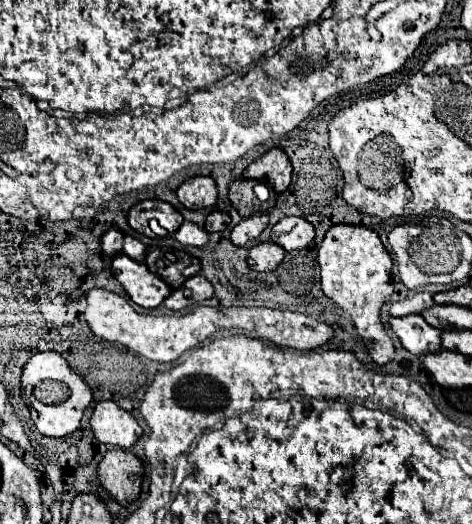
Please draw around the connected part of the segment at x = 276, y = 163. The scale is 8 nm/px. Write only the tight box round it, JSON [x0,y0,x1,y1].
[245,147,291,193]

